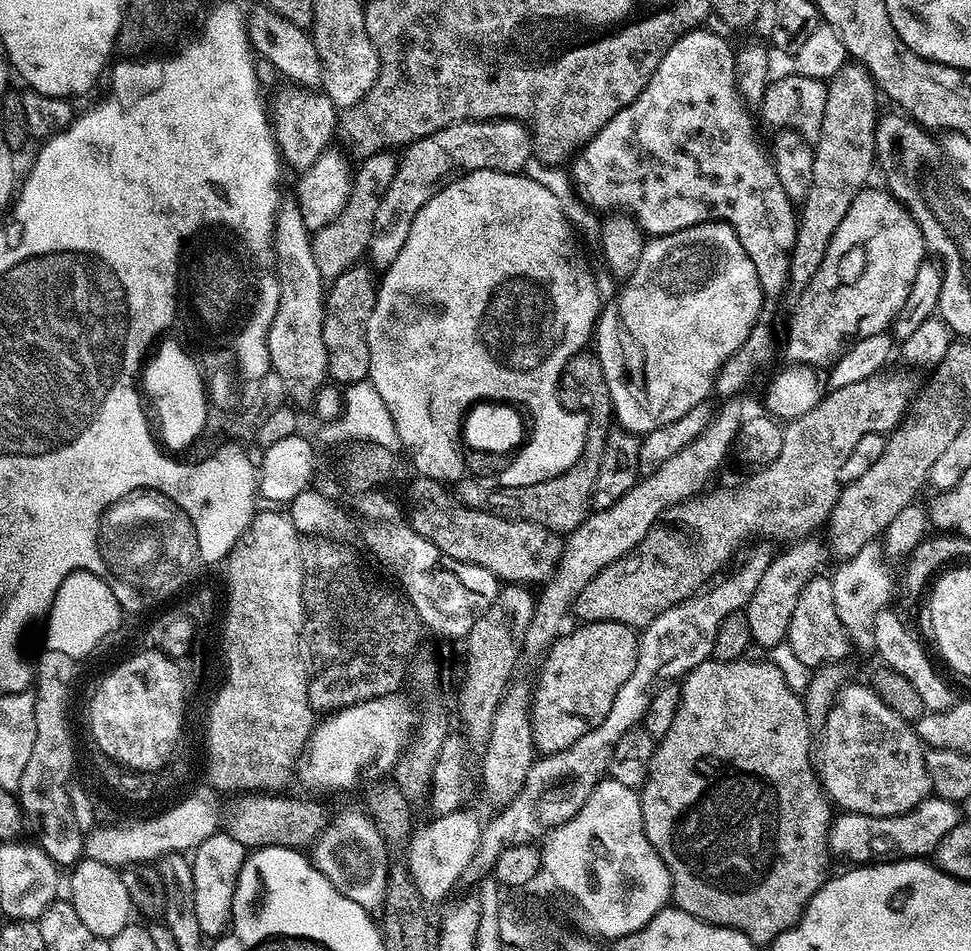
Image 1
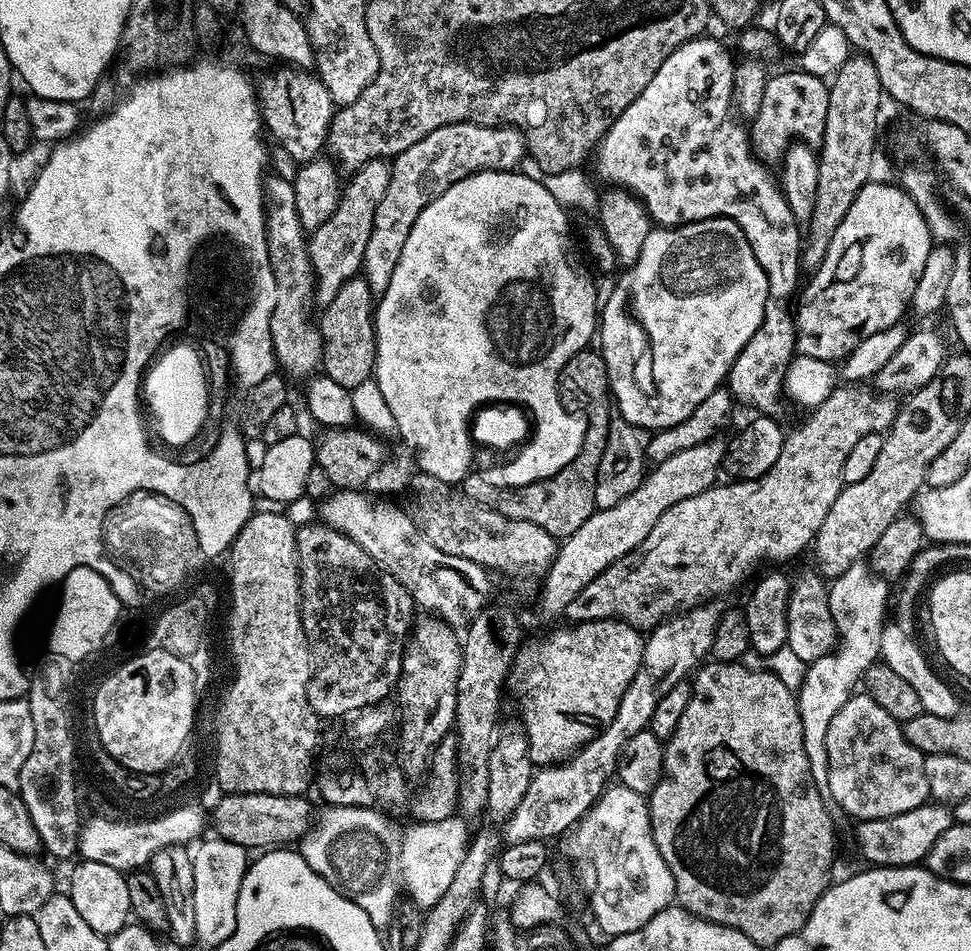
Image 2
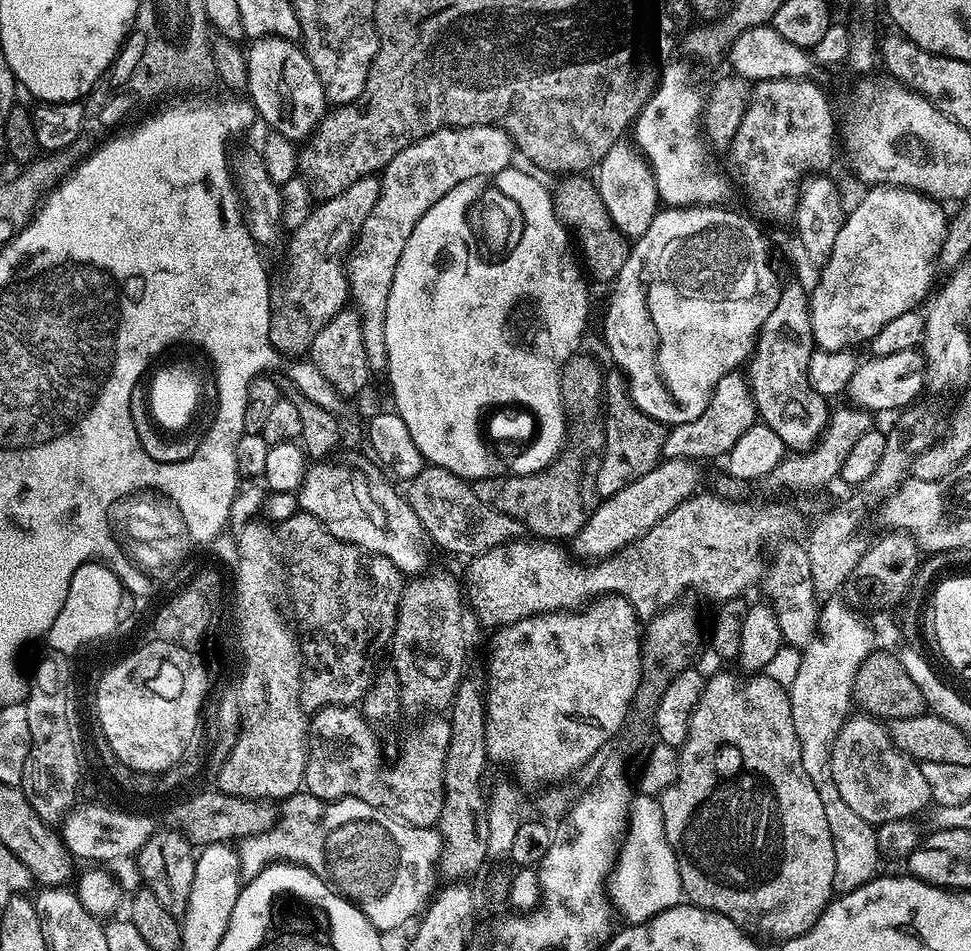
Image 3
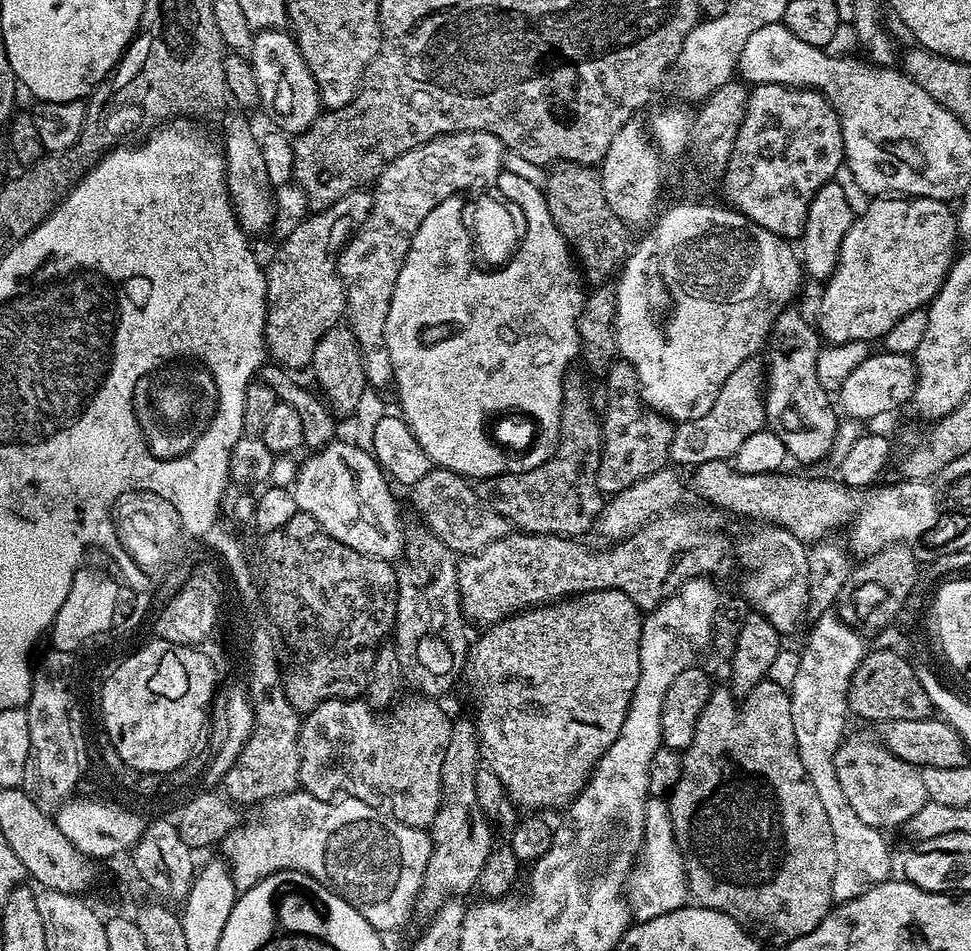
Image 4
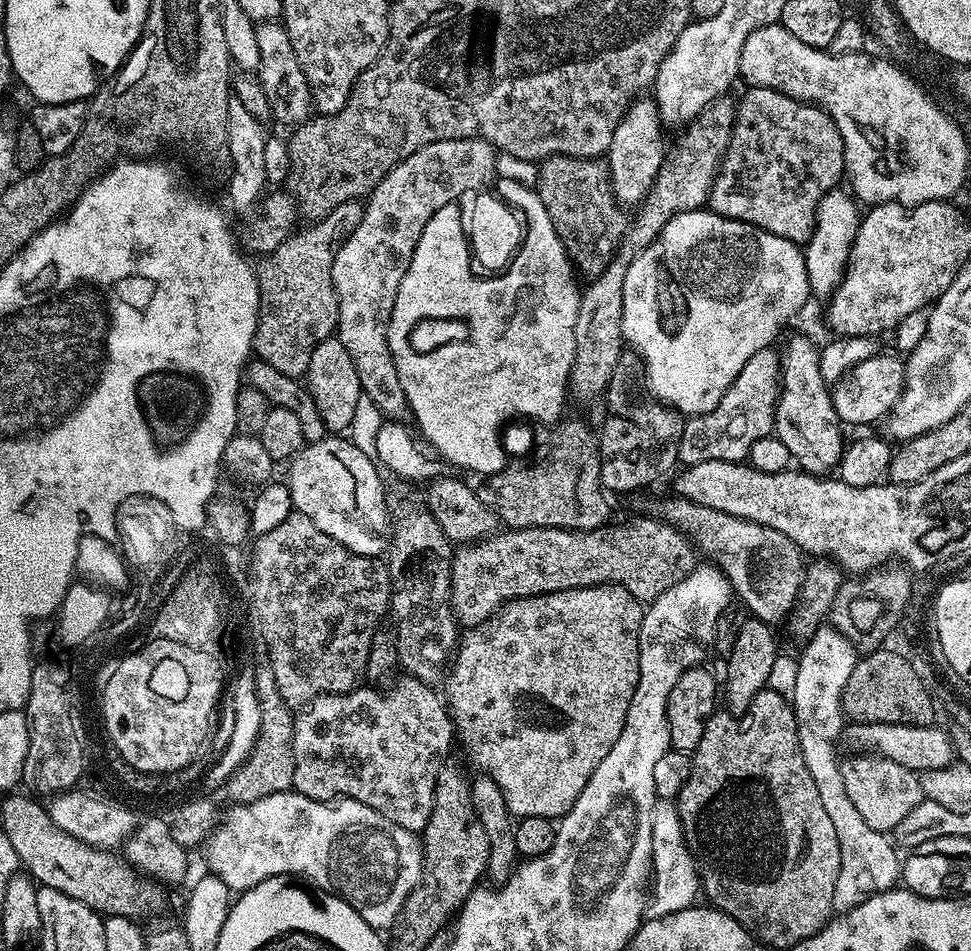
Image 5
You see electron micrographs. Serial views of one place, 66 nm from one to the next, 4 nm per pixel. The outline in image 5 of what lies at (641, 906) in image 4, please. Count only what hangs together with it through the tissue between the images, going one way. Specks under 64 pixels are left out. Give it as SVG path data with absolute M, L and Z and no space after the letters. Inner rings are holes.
M668 798L657 799L654 806L652 870L654 873L654 895L650 900L652 916L665 916L683 908L693 907L697 903L696 892L698 896L702 888L698 865L694 853L690 851L688 843L684 840L684 831L680 825L680 815L675 803Z

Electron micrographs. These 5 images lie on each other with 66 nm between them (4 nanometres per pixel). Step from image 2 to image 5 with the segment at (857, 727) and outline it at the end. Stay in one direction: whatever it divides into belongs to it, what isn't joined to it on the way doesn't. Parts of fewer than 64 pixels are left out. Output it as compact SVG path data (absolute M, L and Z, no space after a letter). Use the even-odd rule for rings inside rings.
M856 754L851 758L853 760L845 759L840 766L846 782L846 795L869 826L885 834L891 833L898 822L902 822L902 818L924 799L920 776L906 770L906 766L898 766L898 762L890 762L890 758L871 754Z

